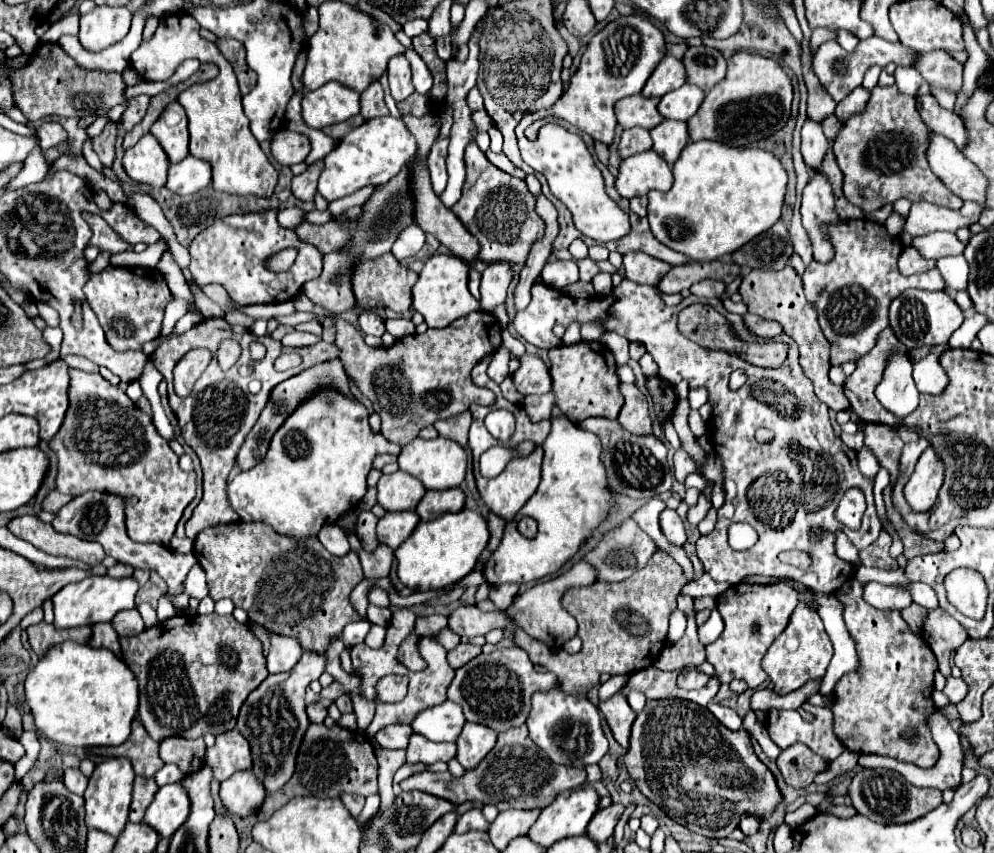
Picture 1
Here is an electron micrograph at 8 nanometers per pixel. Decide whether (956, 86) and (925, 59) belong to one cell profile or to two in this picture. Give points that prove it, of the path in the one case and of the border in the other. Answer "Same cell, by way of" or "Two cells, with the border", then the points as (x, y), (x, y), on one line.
Same cell, by way of (939, 64)

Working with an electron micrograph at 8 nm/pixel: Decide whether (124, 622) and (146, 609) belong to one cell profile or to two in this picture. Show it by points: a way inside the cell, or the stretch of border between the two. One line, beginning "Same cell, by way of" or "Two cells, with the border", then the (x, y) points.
Two cells, with the border (137, 607), (138, 612), (140, 612), (142, 620), (144, 621), (145, 629)

